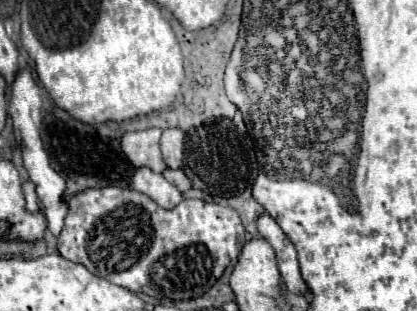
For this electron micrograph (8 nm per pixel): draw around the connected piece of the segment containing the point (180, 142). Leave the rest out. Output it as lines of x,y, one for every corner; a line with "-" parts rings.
166,128
162,134
162,154
168,168
180,168
184,156
184,132
180,128

